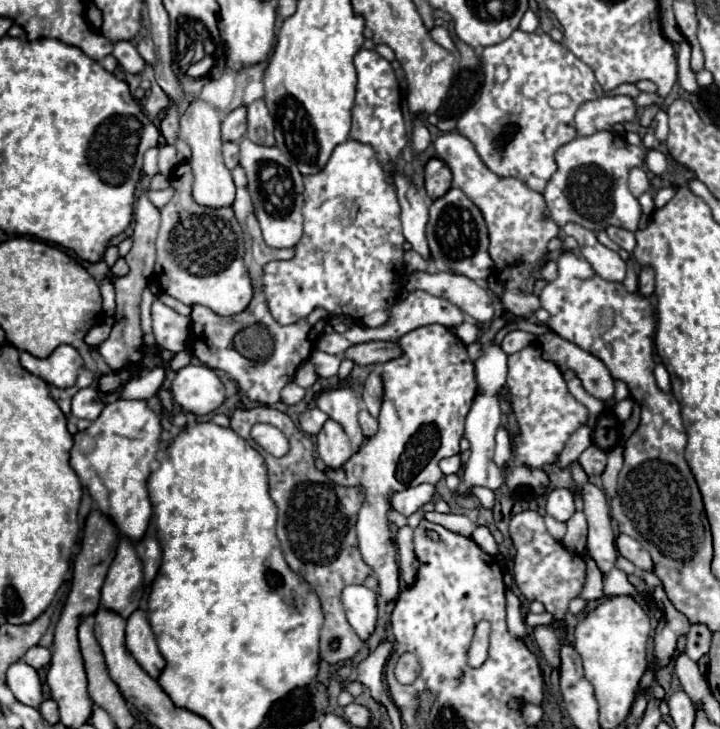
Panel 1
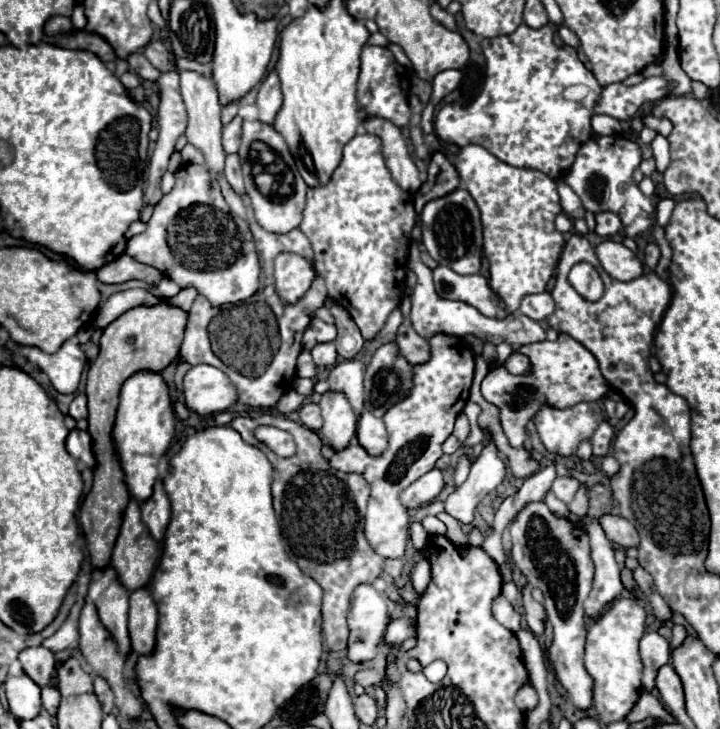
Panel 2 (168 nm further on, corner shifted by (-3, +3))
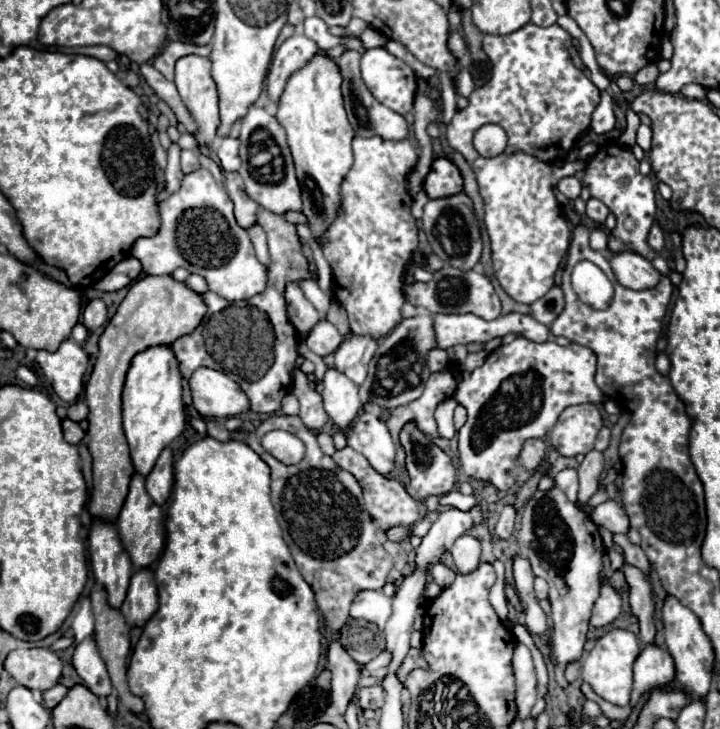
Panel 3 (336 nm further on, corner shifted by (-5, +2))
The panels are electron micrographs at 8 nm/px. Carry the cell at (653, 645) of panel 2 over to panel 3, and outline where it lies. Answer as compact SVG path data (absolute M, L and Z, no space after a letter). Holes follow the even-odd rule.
M624 563L622 567L626 583L630 587L630 609L636 615L638 623L640 623L640 639L642 645L654 643L654 601L652 601L652 585L650 579L636 569L634 565Z

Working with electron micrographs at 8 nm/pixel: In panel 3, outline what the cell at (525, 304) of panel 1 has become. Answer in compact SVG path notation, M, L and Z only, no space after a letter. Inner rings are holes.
M552 287L542 299L532 303L532 317L544 325L550 325L564 309L564 293L560 287Z

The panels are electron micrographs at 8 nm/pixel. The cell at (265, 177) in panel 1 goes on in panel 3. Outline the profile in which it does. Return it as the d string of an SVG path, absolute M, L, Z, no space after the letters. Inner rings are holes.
M250 107L248 115L242 119L240 133L240 159L242 169L240 175L244 179L246 193L262 207L272 213L284 215L286 211L302 211L302 195L300 185L294 173L294 163L290 157L290 149L286 143L286 131L276 121L272 113L260 107Z

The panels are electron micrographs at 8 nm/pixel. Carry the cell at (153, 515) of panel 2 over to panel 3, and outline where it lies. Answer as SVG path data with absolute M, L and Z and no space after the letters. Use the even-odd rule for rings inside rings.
M166 447L154 469L148 473L146 477L146 489L150 493L150 497L154 499L154 503L158 505L164 505L172 493L172 485L174 485L174 477L172 477L172 465L174 465L174 459L172 459L172 449Z

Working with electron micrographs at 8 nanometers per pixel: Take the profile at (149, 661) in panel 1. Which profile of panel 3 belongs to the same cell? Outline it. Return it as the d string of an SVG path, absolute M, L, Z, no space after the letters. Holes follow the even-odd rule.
M138 569L132 573L120 611L130 625L144 625L152 617L156 611L156 581L152 569Z

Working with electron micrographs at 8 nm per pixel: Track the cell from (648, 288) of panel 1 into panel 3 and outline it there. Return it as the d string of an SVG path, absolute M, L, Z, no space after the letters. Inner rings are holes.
M658 223L652 225L652 229L650 229L650 237L648 237L648 243L650 243L652 249L662 251L662 247L664 247L664 233L662 233L662 229L660 229Z

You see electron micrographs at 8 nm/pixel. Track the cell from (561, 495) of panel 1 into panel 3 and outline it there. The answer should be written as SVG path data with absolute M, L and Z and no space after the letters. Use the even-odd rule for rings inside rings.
M564 469L564 471L560 471L554 481L566 493L566 497L570 501L576 501L576 493L578 493L578 473L576 473L576 469Z

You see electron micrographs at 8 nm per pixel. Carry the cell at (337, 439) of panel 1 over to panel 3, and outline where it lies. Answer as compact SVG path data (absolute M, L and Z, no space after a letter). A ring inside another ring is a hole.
M328 367L324 373L324 409L330 415L330 419L344 431L350 427L350 421L358 415L362 401L358 397L358 385L344 377L334 367Z

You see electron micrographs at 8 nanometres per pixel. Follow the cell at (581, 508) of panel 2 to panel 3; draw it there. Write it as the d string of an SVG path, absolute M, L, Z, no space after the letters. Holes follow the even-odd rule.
M596 449L588 451L584 461L578 467L578 477L580 477L580 491L578 491L578 503L588 505L588 499L596 493L598 489L598 479L604 469L604 455Z

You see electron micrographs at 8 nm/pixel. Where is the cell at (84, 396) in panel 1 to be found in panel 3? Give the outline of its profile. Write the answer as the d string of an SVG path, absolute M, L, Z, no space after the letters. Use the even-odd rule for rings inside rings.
M78 399L76 403L72 403L70 407L68 407L68 419L72 419L72 421L82 421L82 419L86 419L88 417L88 407L86 407L86 403L84 403L84 399Z

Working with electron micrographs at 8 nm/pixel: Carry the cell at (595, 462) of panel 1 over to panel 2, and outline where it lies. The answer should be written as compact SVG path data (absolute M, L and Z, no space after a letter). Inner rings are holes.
M604 420L604 422L596 428L596 432L594 432L594 436L592 436L594 456L606 456L608 450L610 450L612 438L614 438L614 430L612 430L612 426Z

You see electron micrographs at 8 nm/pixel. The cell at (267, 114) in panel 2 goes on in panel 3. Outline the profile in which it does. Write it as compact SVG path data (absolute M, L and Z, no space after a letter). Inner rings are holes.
M292 35L280 45L280 49L272 57L266 79L272 101L280 99L288 77L298 69L302 69L308 61L312 61L312 57L316 57L318 51L320 47L316 45L316 41L308 39L306 35Z

